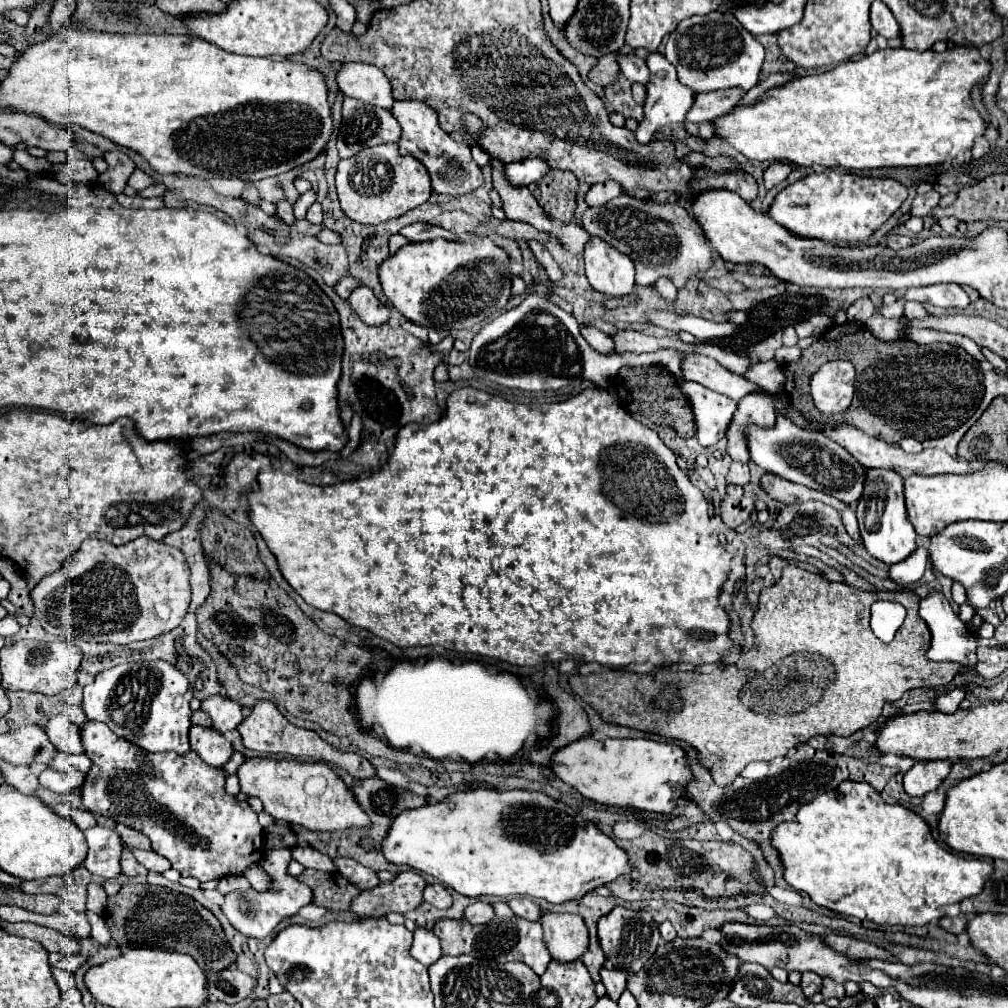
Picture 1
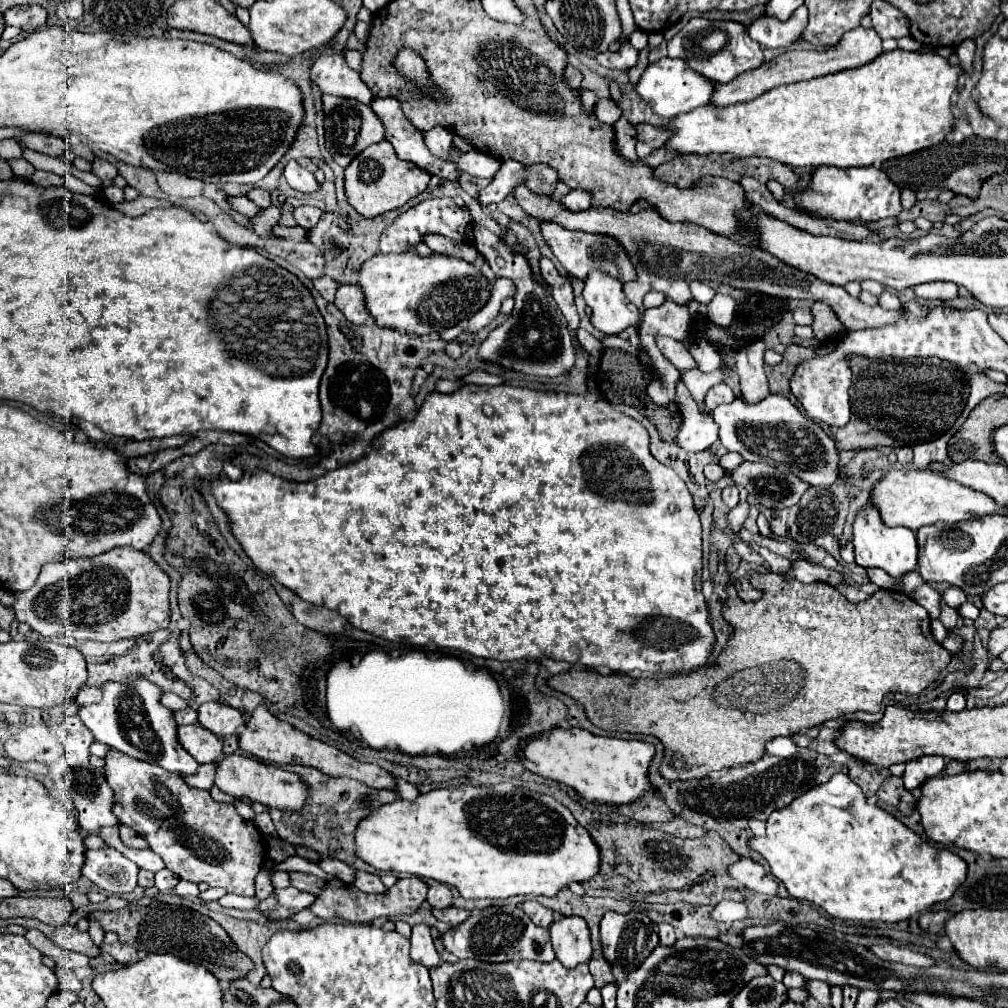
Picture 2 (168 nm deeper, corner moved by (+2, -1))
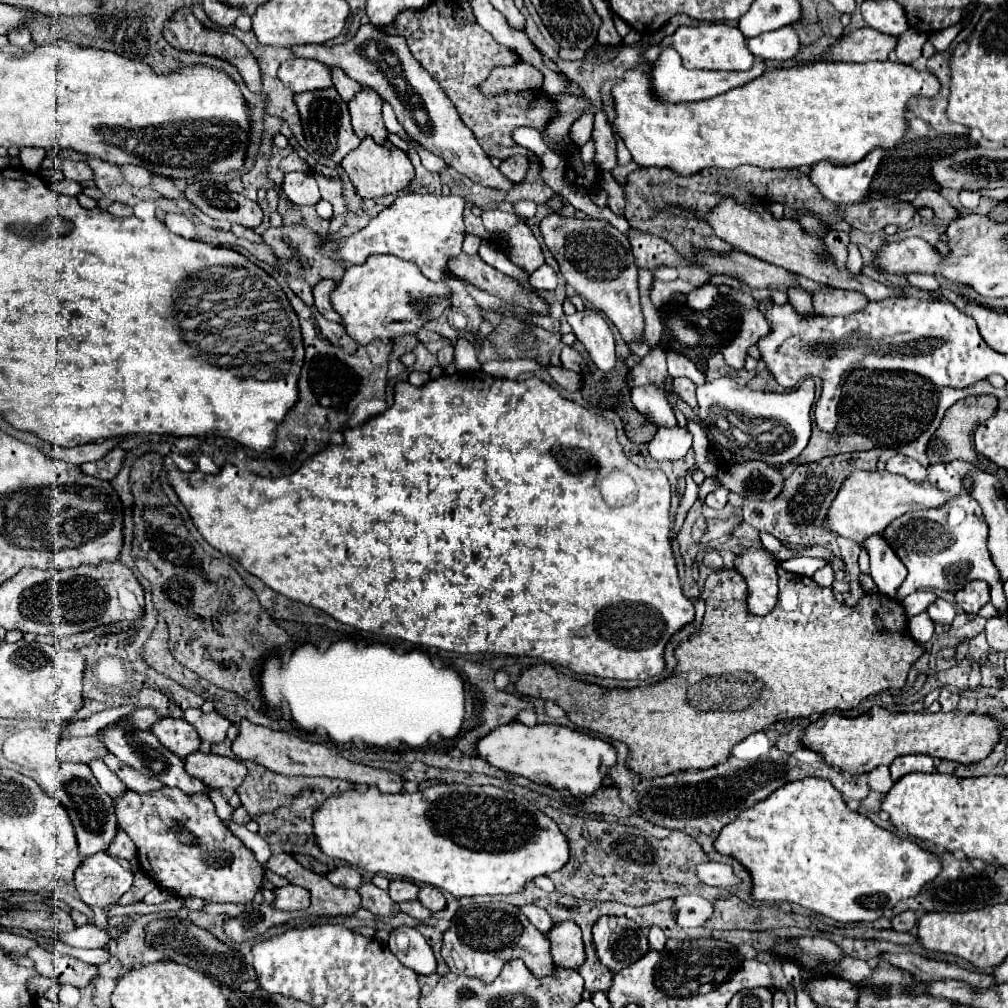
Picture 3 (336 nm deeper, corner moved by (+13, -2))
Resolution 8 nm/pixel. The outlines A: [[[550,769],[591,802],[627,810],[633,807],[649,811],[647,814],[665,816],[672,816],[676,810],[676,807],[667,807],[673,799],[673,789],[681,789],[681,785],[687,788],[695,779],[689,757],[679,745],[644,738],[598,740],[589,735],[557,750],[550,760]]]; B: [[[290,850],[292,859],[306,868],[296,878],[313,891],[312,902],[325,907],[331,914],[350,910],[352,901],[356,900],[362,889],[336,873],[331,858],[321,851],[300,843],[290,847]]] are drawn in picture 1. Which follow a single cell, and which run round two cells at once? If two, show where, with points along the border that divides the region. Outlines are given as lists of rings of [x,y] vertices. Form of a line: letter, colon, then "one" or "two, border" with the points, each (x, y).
A: one
B: two, border (306, 868), (321, 870), (335, 872)

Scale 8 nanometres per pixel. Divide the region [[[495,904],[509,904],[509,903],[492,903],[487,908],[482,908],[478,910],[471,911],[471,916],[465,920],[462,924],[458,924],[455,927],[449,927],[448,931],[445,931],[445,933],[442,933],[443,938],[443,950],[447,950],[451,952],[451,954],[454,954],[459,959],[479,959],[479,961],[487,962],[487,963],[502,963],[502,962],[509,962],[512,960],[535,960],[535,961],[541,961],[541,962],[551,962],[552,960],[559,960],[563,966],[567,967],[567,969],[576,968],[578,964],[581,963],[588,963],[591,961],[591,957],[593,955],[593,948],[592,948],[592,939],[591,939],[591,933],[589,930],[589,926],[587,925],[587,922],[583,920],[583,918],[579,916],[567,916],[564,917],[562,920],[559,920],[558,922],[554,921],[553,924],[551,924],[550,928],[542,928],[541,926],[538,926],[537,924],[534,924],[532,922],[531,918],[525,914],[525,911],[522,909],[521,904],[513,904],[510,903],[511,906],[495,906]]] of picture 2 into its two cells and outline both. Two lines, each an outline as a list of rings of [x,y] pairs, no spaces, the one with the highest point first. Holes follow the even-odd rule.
[[[492,903],[487,908],[482,908],[478,910],[471,911],[471,916],[465,920],[462,924],[458,924],[455,927],[449,927],[448,931],[445,931],[445,933],[442,933],[443,938],[443,950],[447,950],[451,952],[451,954],[454,954],[459,959],[479,959],[479,961],[487,962],[487,963],[502,963],[502,962],[509,962],[512,960],[535,960],[535,961],[541,961],[541,962],[551,962],[552,960],[556,960],[555,951],[553,951],[550,933],[547,928],[542,928],[541,926],[538,926],[537,924],[534,924],[532,922],[531,918],[525,914],[525,911],[522,909],[521,904],[513,904],[510,903],[511,906],[495,906],[495,904],[509,904],[509,903]]]
[[[564,917],[558,922],[554,921],[548,930],[556,959],[567,969],[591,961],[593,955],[591,933],[583,918]]]

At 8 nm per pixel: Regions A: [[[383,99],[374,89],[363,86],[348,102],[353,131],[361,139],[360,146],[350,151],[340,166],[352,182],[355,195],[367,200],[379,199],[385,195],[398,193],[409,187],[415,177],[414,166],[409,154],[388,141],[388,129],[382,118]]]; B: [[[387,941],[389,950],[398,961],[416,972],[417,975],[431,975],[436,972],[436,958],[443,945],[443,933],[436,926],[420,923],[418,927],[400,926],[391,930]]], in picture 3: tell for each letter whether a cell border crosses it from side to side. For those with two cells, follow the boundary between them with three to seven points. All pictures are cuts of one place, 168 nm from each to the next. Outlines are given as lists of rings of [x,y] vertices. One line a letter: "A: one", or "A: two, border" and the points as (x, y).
A: two, border (361, 140), (365, 137), (370, 137), (379, 143), (387, 141)
B: two, border (414, 928), (423, 936), (434, 954)

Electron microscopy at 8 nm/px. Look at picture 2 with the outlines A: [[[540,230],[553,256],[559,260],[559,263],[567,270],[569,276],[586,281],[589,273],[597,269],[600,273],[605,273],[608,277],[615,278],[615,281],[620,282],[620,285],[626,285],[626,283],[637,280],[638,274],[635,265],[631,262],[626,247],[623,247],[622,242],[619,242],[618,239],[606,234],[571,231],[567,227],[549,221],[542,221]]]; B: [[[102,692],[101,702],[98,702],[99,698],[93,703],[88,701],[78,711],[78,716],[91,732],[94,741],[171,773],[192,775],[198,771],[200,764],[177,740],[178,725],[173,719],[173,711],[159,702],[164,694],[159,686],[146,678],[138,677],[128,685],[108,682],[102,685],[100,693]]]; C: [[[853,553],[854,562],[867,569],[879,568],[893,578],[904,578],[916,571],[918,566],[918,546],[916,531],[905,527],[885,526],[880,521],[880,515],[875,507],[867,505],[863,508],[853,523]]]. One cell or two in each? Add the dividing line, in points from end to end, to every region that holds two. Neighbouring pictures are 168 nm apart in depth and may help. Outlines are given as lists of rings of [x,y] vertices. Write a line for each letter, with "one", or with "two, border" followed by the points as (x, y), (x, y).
A: one
B: one
C: one

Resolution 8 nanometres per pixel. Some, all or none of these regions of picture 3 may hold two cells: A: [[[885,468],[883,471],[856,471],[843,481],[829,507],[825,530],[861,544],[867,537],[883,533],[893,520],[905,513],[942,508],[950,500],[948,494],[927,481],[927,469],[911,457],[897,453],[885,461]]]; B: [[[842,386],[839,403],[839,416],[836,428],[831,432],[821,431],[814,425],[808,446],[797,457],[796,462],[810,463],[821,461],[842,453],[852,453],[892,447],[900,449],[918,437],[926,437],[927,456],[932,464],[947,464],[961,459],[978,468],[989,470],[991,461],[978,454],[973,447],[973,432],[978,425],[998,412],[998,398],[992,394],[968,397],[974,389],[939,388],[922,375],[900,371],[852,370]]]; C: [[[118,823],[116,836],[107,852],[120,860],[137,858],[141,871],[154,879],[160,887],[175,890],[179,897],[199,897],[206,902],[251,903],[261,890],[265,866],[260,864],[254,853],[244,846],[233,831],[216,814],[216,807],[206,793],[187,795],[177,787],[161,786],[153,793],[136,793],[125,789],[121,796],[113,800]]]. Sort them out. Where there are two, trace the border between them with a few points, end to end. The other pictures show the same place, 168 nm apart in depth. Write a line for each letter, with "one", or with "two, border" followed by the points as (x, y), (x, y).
A: two, border (885, 469), (901, 474), (916, 482), (926, 481)
B: two, border (967, 397), (958, 400), (943, 415), (927, 442), (928, 444)
C: two, border (118, 826), (135, 845), (137, 857)

